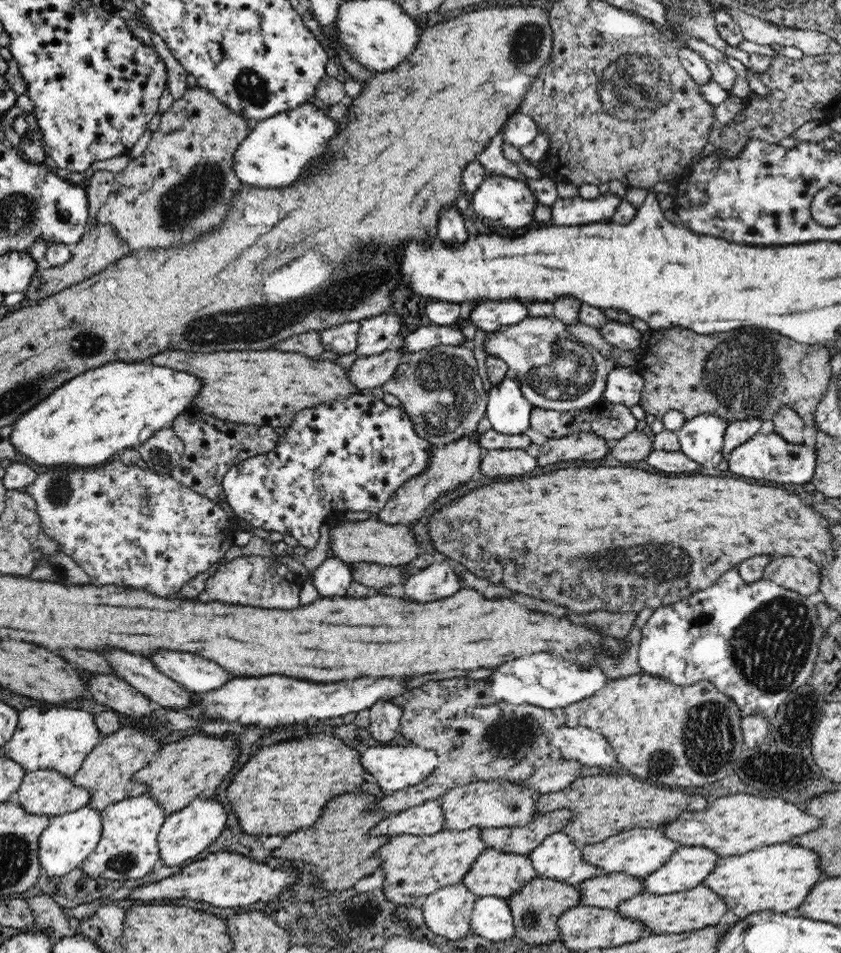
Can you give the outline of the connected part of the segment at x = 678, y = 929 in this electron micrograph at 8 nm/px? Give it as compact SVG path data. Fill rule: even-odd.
M704 884L665 895L640 892L616 907L614 910L617 910L622 917L630 917L644 924L647 934L657 935L680 934L718 925L720 918L729 910L724 899Z

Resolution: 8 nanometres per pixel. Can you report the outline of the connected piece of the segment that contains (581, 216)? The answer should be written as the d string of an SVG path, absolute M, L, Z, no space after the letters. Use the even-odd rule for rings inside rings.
M608 192L606 196L598 195L594 200L586 200L580 195L572 198L558 197L555 204L552 204L551 221L553 225L578 226L578 224L588 224L601 221L611 221L616 208L623 201L622 198Z

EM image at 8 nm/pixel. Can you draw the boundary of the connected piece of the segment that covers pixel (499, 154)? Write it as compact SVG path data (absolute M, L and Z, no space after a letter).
M504 127L491 141L491 144L480 154L478 161L482 164L486 173L494 176L506 176L512 180L522 180L526 182L528 177L520 172L517 165L503 154Z

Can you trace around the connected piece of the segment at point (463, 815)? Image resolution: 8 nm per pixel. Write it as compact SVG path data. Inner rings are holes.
M474 781L451 788L439 799L444 824L442 830L463 831L467 828L518 828L536 818L534 804L541 794L522 787L520 782L508 781Z

